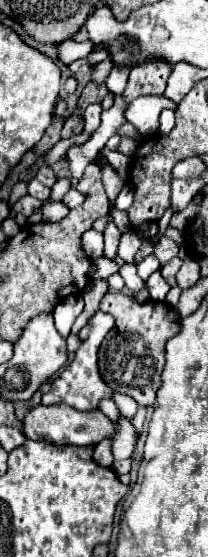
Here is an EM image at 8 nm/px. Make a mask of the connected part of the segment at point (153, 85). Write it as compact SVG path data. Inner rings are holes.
M148 61L144 65L136 65L130 71L128 77L128 85L122 93L124 101L130 103L132 99L140 97L140 95L162 95L168 75L170 75L170 65L166 65L166 61Z

